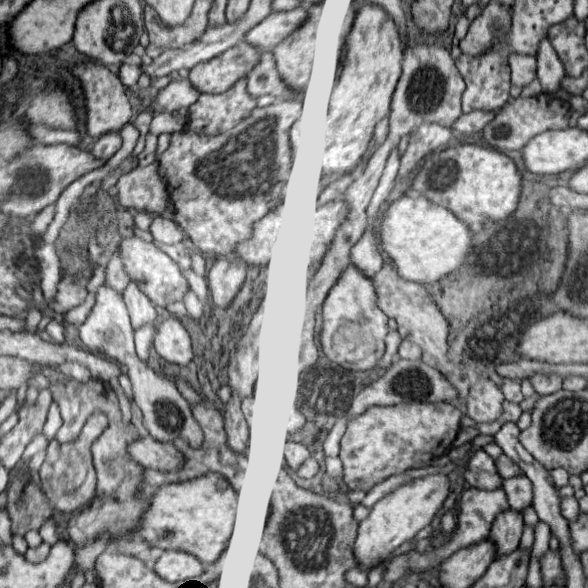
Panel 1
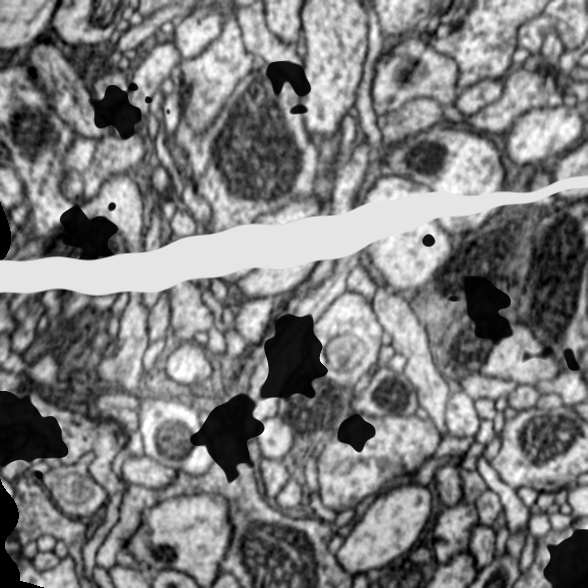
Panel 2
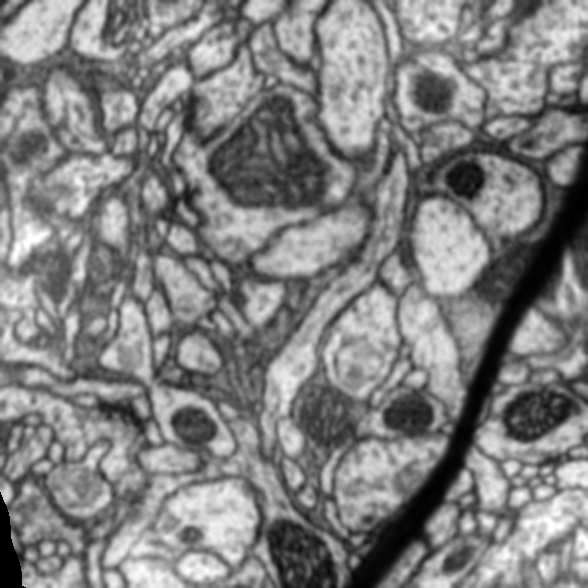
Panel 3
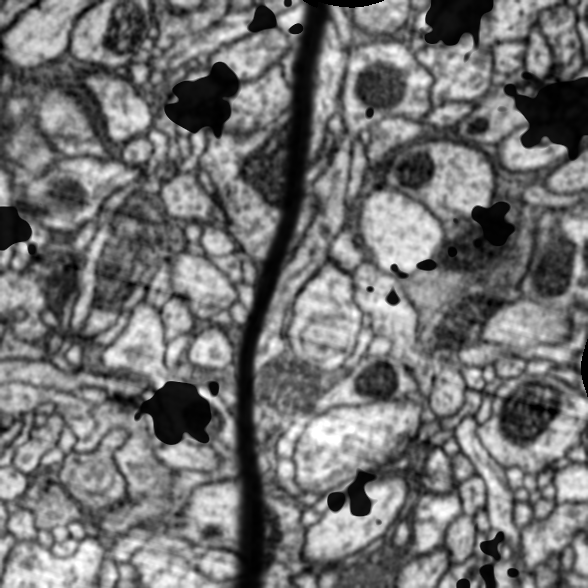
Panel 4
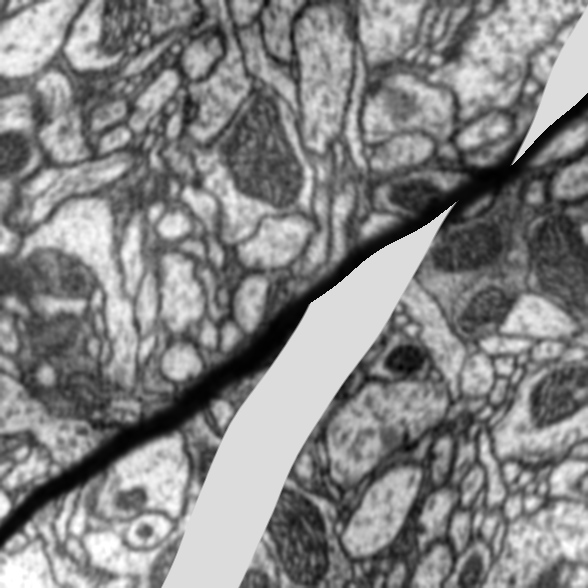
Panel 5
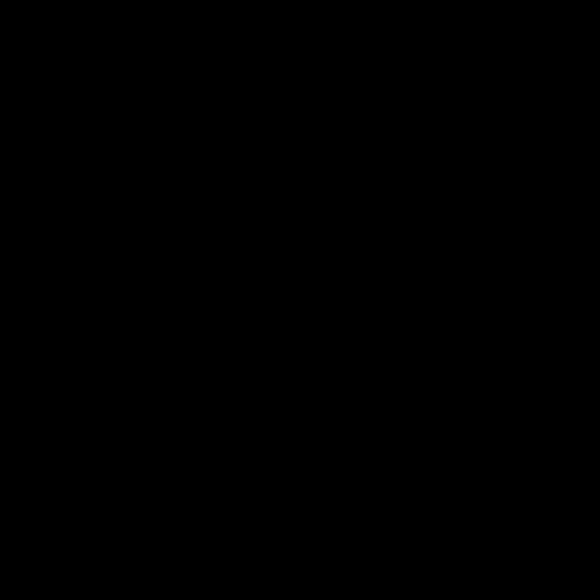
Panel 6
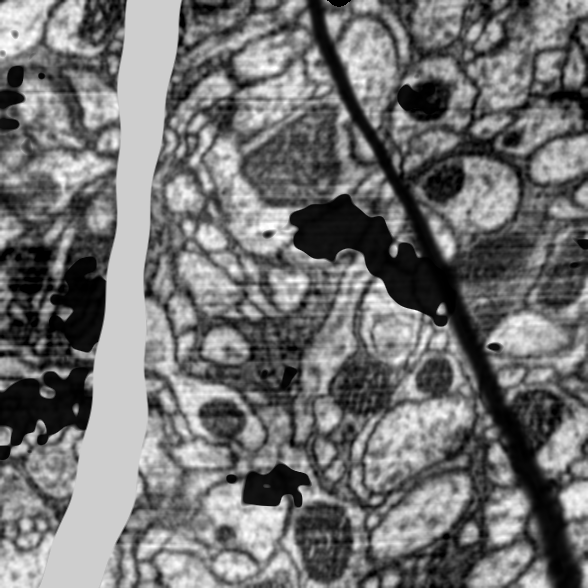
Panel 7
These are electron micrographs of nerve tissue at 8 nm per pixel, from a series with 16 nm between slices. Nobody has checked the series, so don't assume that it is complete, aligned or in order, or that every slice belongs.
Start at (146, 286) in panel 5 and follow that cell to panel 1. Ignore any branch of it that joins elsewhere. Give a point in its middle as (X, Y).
(141, 307)

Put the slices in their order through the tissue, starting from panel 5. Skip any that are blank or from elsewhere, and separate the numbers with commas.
5, 2, 3, 7, 4, 1

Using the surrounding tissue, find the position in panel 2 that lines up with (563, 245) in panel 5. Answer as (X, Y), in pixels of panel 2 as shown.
(563, 250)

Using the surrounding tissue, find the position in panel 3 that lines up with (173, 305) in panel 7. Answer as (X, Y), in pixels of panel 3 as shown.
(150, 310)

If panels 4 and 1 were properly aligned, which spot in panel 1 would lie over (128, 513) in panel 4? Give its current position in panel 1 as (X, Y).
(95, 515)

